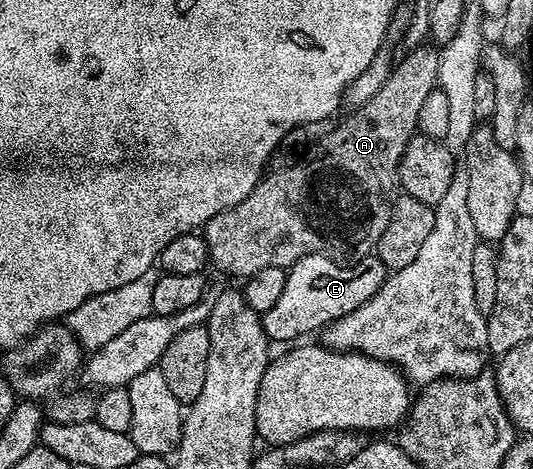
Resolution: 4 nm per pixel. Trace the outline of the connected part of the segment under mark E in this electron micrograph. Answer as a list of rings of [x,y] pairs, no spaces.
[[[321,255],[303,257],[287,269],[285,291],[281,291],[281,296],[269,312],[262,314],[263,330],[272,342],[294,342],[306,338],[303,337],[306,333],[314,329],[322,331],[332,321],[357,311],[357,307],[371,300],[388,276],[389,270],[381,263],[378,255],[368,255],[350,263],[340,263]]]

